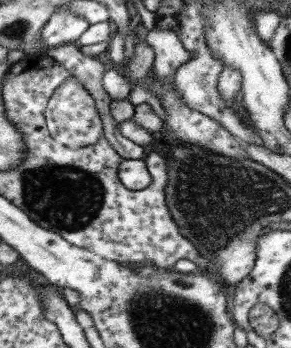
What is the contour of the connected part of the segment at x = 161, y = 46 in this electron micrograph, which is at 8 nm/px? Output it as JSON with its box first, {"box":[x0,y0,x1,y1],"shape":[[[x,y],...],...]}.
{"box":[146,25,191,83],"shape":[[[156,25],[149,30],[146,41],[154,51],[151,65],[153,76],[164,83],[170,83],[177,68],[186,62],[191,54],[184,48],[174,29],[162,30]]]}

